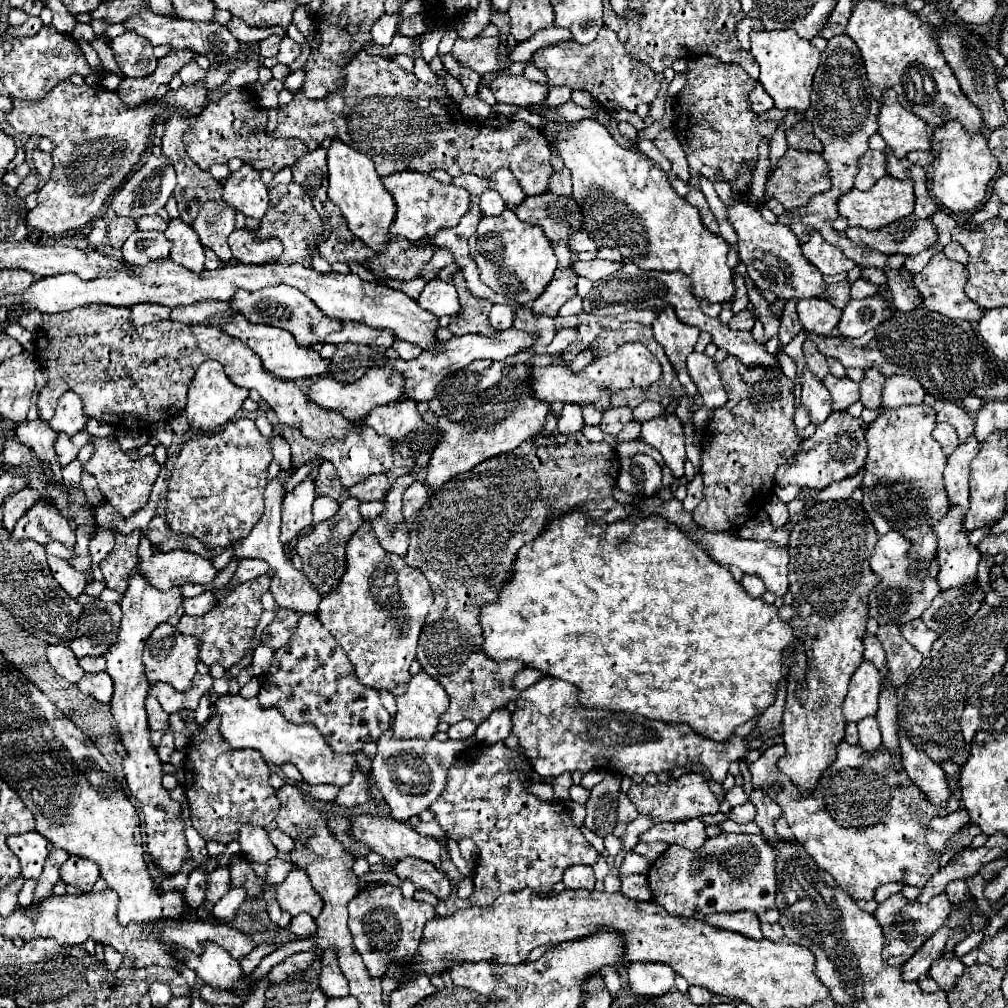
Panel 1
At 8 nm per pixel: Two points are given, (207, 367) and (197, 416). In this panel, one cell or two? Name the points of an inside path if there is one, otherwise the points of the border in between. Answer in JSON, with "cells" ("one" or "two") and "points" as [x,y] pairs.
{"cells":"one","points":[[203,381]]}

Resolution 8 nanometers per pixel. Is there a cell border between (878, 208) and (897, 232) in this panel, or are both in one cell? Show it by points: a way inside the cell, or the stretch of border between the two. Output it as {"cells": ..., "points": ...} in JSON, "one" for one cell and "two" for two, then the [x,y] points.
{"cells":"two","points":[[849,226],[876,230],[913,214]]}

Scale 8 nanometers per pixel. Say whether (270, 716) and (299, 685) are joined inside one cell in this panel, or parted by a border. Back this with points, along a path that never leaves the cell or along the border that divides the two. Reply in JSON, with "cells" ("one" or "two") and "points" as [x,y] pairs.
{"cells":"two","points":[[257,697],[264,707],[277,707],[280,709],[284,717],[288,718],[288,721],[295,724],[309,723],[315,727]]}

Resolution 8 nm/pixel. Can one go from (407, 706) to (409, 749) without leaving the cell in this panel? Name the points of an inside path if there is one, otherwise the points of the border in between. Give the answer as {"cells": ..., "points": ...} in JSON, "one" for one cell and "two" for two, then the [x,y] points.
{"cells":"two","points":[[406,739],[418,739]]}

